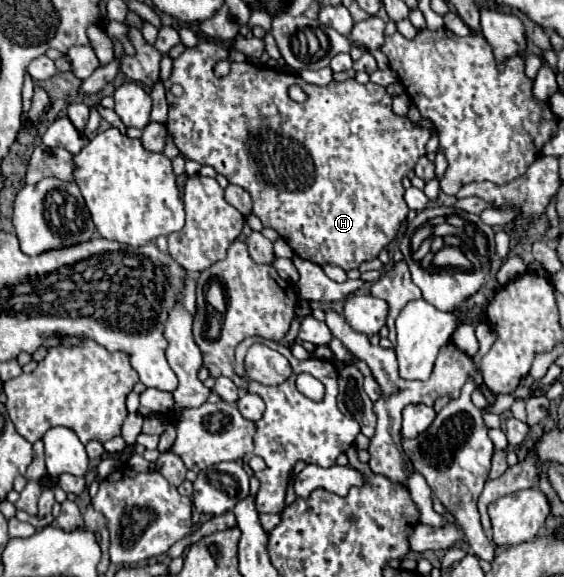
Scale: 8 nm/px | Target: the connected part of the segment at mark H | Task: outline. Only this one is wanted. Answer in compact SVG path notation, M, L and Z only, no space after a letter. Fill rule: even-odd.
M201 41L197 47L191 47L191 49L185 49L181 57L177 57L173 61L173 71L171 71L171 77L165 81L165 89L167 89L167 103L169 103L169 117L167 117L167 131L169 135L173 137L173 143L177 145L177 149L181 151L183 157L191 159L191 161L197 161L201 165L213 165L215 171L223 177L227 177L229 183L235 183L239 187L243 187L251 199L253 199L253 215L257 215L263 223L263 227L271 227L275 229L285 241L287 245L295 251L295 255L311 261L311 263L317 263L317 265L335 265L335 267L341 267L343 271L351 271L351 269L359 269L359 265L363 261L369 261L369 259L375 259L379 255L379 251L383 247L387 247L401 223L405 221L409 209L407 209L407 203L403 199L403 193L405 193L405 187L403 187L403 177L413 171L417 159L425 153L425 145L431 137L431 129L427 127L421 127L417 123L413 123L409 117L401 117L401 115L395 115L393 109L391 109L391 95L387 93L385 87L381 85L375 85L375 83L367 83L367 85L359 85L355 79L347 79L347 81L331 81L329 85L325 87L319 87L319 85L311 85L307 83L301 75L293 75L293 73L285 73L285 71L279 71L279 69L267 69L263 65L253 65L249 61L245 63L237 63L237 61L231 61L231 71L227 77L215 77L213 73L213 65L217 61L231 61L229 59L229 51L219 45L219 43L213 43L213 41ZM297 83L297 85L303 85L305 93L309 95L309 99L301 105L301 103L295 103L289 99L287 95L287 89ZM173 85L181 85L183 87L183 95L173 95L171 93L171 87Z

